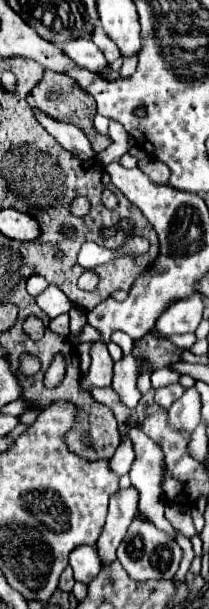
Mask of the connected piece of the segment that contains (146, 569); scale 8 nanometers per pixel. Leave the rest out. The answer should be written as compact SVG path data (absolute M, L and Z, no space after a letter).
M135 519L129 529L125 539L121 541L119 549L117 549L117 559L121 561L121 565L125 567L125 571L129 573L129 577L137 579L137 581L147 581L147 579L173 579L179 563L183 557L183 549L177 545L177 541L169 539L169 535L161 529L157 529L149 519L141 521Z

